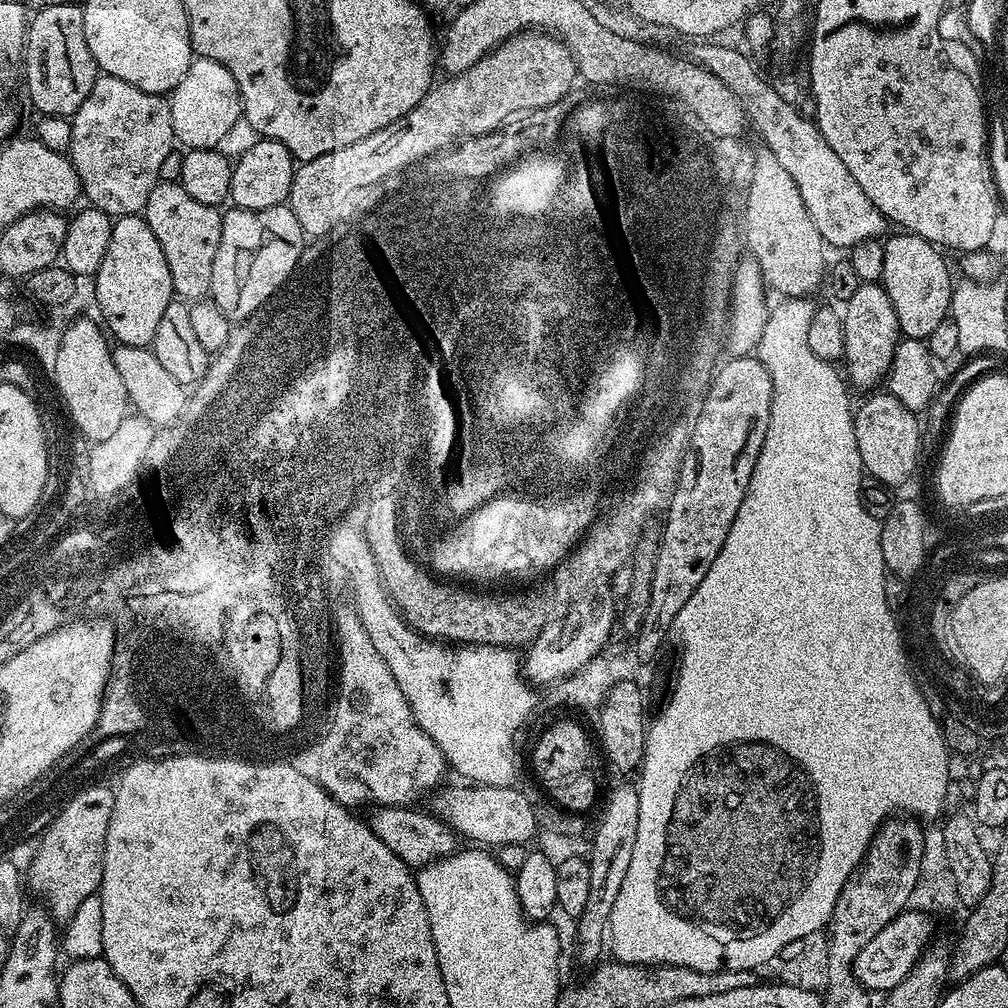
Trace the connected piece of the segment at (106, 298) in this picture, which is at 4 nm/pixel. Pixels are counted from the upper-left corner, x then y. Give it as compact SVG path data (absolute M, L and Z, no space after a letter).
M143 215L121 216L113 223L110 246L106 246L106 258L98 266L94 283L99 319L111 339L117 345L148 348L174 293L166 254L162 254L162 246L158 246L158 238L154 238L154 230L150 230Z

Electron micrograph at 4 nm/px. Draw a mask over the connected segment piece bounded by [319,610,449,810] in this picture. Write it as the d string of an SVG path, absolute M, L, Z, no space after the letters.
M347 611L334 624L340 635L340 696L332 727L323 735L320 784L349 810L356 810L359 804L381 808L415 805L419 796L427 797L445 783L448 761L434 738L416 724L410 702L394 682L394 674L390 674L382 654L374 650L364 623L353 611Z

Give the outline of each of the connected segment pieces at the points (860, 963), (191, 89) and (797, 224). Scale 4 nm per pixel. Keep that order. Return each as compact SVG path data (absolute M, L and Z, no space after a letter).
M905 910L889 924L882 926L882 930L878 930L878 934L874 934L874 938L862 946L858 958L854 958L852 973L856 975L856 981L872 994L891 992L898 982L902 982L902 978L906 978L906 974L910 974L924 949L933 943L932 920L933 917L927 912Z
M203 58L193 59L192 64L186 70L182 82L170 94L170 114L172 115L172 135L177 141L184 143L185 149L190 148L214 148L219 149L220 143L232 132L232 127L242 120L242 105L238 82L234 82L234 74L226 70L213 60Z
M766 151L756 163L755 179L752 179L751 199L748 201L748 236L752 236L752 247L760 256L760 273L764 283L773 293L781 292L779 295L784 298L808 298L816 287L821 287L826 272L825 242L807 213L794 180L786 174L774 154L769 155Z

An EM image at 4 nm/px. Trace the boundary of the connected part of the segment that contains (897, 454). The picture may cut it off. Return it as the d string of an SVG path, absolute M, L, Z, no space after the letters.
M880 391L855 409L852 418L854 438L858 442L858 454L864 463L865 473L883 484L897 486L906 483L916 468L916 459L920 456L920 424L916 421L919 420L917 413L902 406L891 392Z

